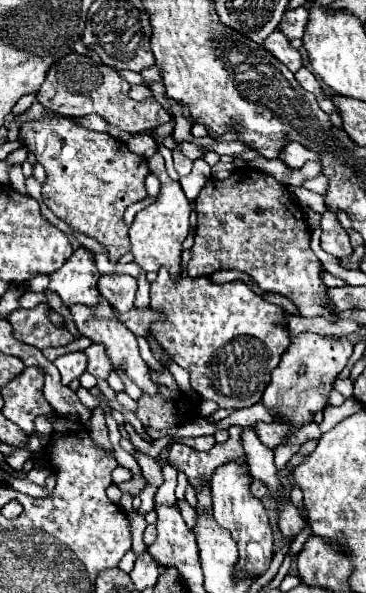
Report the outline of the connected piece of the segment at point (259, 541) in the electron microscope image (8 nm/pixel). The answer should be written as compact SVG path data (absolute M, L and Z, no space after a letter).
M246 455L232 463L224 463L218 467L210 479L212 487L212 509L214 509L214 519L220 527L230 531L232 539L238 545L238 573L242 571L252 571L252 573L266 573L272 561L272 529L268 523L266 509L260 499L256 499L250 493L250 483L252 475L248 469Z

